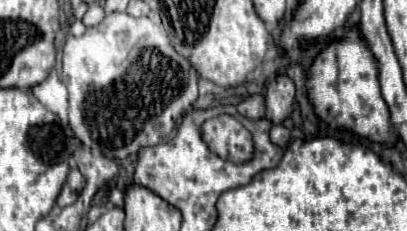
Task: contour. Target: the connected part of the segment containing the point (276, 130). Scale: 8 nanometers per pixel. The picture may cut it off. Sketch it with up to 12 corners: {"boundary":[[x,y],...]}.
{"boundary":[[283,125],[271,127],[271,141],[277,147],[287,147],[289,129]]}

